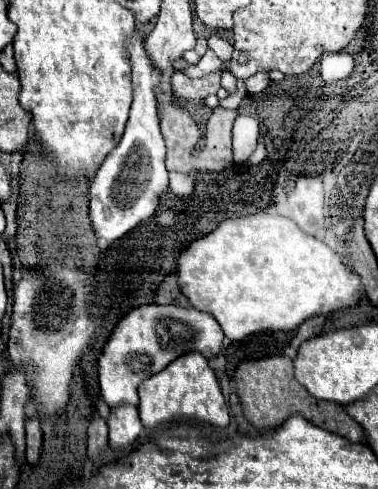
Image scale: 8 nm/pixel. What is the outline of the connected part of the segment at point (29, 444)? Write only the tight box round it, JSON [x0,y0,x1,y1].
[26,416,42,464]

